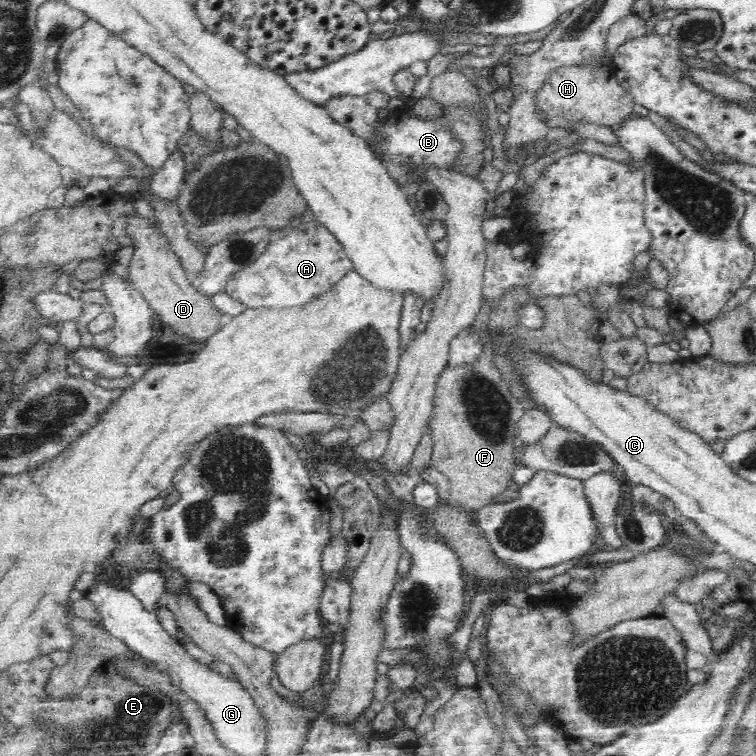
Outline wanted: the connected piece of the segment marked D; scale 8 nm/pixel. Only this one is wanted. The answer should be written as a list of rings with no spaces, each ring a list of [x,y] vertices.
[[[136,216],[126,226],[128,236],[133,240],[135,253],[128,265],[128,281],[148,301],[154,314],[159,314],[176,334],[190,338],[196,344],[205,344],[216,334],[227,320],[226,314],[218,309],[210,295],[192,286],[190,276],[182,266],[180,258],[171,250],[170,241],[158,230],[158,221]]]

